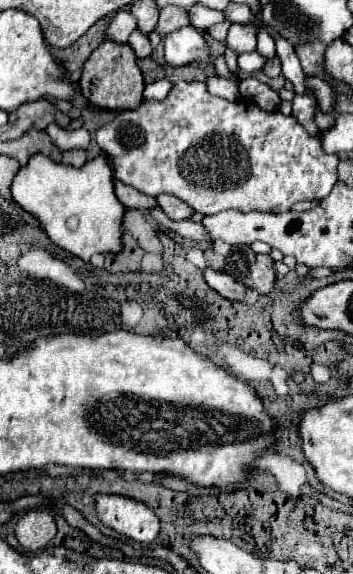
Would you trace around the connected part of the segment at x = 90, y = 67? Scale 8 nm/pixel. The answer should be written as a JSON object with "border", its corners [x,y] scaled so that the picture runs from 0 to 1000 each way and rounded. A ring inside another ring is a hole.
{"border":[[[297,68],[241,106],[235,131],[224,138],[229,162],[252,172],[258,183],[286,190],[320,190],[320,193],[354,193],[354,190],[388,190],[405,176],[405,127],[388,117],[388,99],[371,78],[326,75],[314,68]]]}

